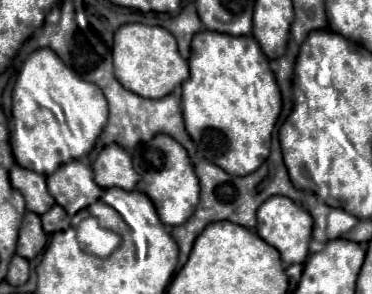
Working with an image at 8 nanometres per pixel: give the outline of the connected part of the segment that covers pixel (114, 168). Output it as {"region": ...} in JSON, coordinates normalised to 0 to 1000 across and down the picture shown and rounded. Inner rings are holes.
{"region":[[[293,493],[266,520],[250,554],[250,588],[261,629],[272,629],[277,643],[320,636],[336,650],[358,650],[374,616],[368,588],[358,582],[352,534],[320,493]]]}

